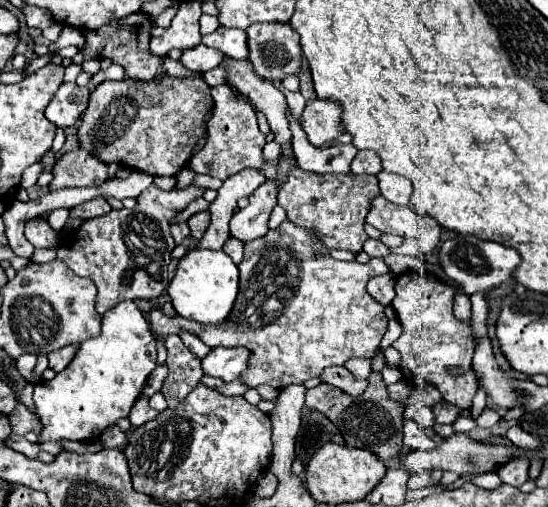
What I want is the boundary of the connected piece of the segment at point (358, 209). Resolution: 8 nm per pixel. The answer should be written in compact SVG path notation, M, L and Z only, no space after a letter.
M293 166L289 178L277 188L277 204L287 212L287 220L313 232L327 248L359 252L367 234L363 230L371 200L379 194L375 176L355 174L315 174Z

